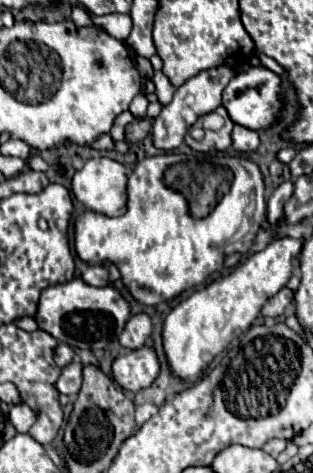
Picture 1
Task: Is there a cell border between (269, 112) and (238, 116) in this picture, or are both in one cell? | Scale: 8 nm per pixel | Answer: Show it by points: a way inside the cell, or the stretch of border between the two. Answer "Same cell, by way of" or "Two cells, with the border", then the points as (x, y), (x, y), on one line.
Same cell, by way of (255, 117)

